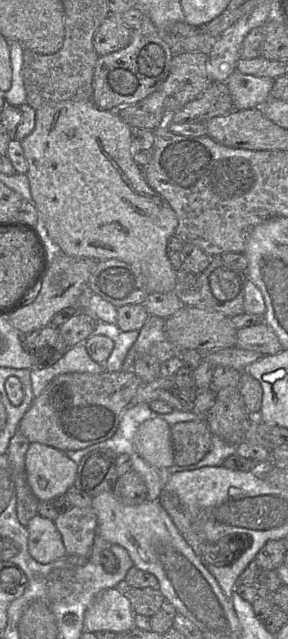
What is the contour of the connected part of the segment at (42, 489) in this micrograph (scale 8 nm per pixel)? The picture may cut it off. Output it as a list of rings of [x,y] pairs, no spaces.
[[[29,444],[25,457],[28,484],[40,501],[65,494],[74,485],[78,464],[49,445]]]

